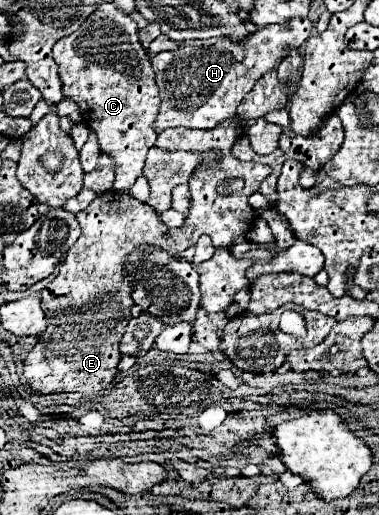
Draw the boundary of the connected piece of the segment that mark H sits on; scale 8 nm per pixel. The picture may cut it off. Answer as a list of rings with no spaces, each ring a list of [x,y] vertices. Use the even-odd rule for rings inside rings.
[[[290,19],[282,25],[270,25],[252,33],[244,43],[226,41],[220,37],[210,47],[180,43],[178,53],[158,53],[152,57],[156,85],[160,89],[160,113],[154,121],[154,131],[162,133],[170,127],[214,129],[224,119],[236,115],[236,107],[246,93],[252,91],[258,77],[276,69],[278,61],[286,57],[290,47],[300,47],[312,33],[310,19]]]

